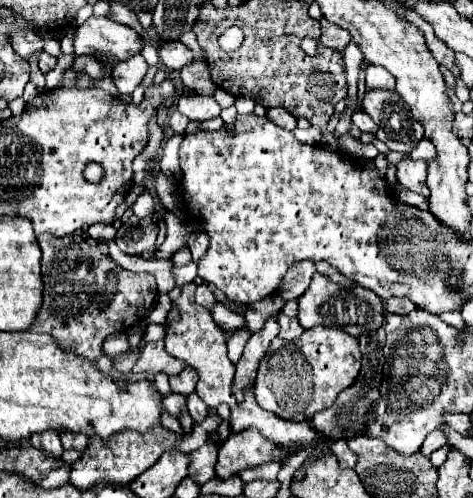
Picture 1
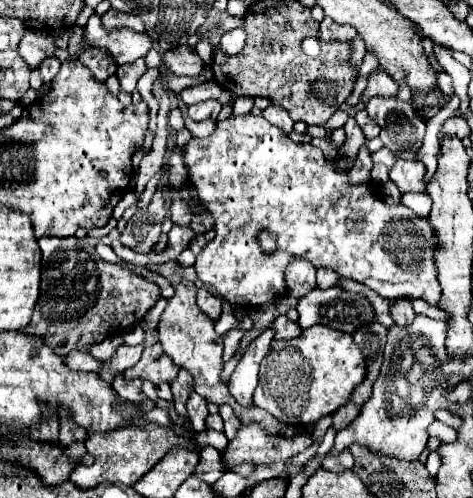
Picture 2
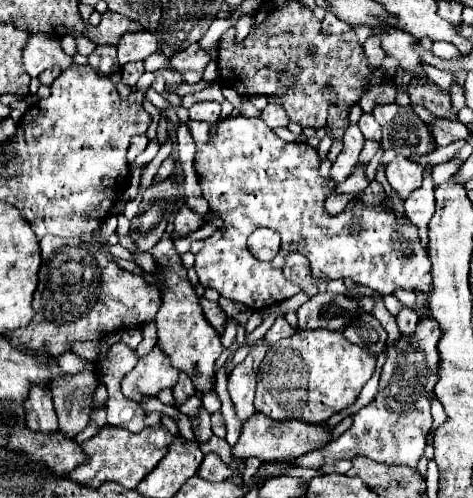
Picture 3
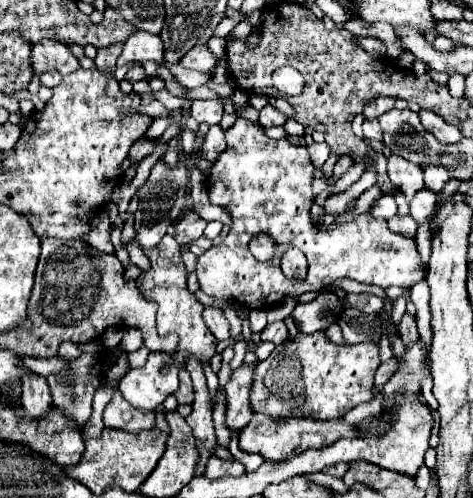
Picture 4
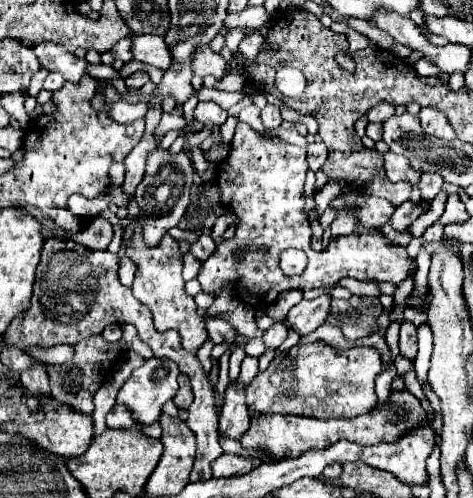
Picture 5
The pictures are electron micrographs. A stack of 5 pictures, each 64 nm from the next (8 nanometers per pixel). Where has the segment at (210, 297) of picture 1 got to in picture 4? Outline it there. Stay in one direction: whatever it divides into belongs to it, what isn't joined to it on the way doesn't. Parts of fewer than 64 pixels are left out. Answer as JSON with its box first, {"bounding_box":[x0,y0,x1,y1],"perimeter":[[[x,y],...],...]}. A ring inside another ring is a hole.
{"bounding_box":[202,308,230,340],"perimeter":[[[204,308],[202,318],[216,340],[228,340],[230,338],[230,324],[228,324],[228,320],[220,308]]]}

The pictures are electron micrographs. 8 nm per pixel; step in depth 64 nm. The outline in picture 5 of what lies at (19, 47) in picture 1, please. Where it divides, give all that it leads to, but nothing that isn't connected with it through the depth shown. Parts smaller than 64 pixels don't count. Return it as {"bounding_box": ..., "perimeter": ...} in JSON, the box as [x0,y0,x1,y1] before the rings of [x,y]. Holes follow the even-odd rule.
{"bounding_box":[34,42,88,80],"perimeter":[[[44,42],[44,44],[36,44],[34,52],[42,64],[44,70],[50,72],[60,72],[66,80],[82,80],[88,72],[88,62],[86,60],[78,60],[74,54],[70,54],[64,46],[60,44],[52,44],[52,42]]]}

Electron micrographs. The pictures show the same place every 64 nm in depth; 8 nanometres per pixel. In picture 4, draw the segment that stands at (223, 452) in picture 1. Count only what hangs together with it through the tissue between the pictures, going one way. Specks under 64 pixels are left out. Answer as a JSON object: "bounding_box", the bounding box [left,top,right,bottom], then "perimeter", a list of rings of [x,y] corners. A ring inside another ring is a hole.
{"bounding_box":[240,414,360,462],"perimeter":[[[252,414],[250,424],[240,432],[240,450],[256,452],[264,456],[264,460],[280,462],[292,456],[298,456],[310,448],[324,448],[334,444],[340,438],[356,438],[360,436],[360,426],[350,426],[344,420],[304,420],[298,416],[268,416],[268,414]]]}

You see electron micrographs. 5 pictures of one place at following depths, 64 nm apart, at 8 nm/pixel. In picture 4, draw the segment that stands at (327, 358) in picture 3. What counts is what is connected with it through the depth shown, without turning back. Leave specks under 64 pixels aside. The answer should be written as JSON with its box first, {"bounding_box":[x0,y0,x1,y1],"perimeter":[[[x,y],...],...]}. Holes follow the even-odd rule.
{"bounding_box":[250,332,380,420],"perimeter":[[[300,332],[292,342],[278,344],[270,358],[256,366],[254,384],[250,388],[250,408],[252,412],[270,416],[302,416],[312,420],[342,418],[358,404],[374,398],[372,386],[378,366],[380,352],[372,342],[336,346],[324,332]]]}

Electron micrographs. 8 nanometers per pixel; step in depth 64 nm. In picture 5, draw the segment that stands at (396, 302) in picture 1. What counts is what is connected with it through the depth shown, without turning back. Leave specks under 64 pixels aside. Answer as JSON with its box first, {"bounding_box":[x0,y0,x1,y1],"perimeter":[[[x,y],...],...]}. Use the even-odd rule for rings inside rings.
{"bounding_box":[400,322,416,362],"perimeter":[[[404,322],[400,326],[400,356],[408,358],[410,362],[416,358],[416,326],[410,322]]]}

